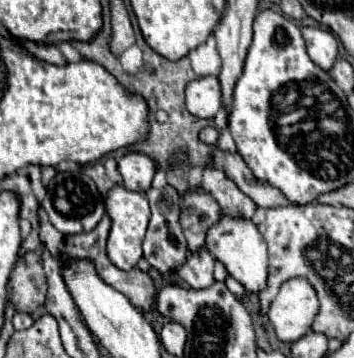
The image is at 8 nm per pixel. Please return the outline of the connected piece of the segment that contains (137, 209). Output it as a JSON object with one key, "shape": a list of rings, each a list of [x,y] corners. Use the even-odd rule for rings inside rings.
{"shape":[[[116,185],[106,197],[106,209],[108,209],[108,215],[112,217],[112,229],[108,237],[108,257],[118,269],[130,271],[142,259],[142,239],[150,221],[148,199],[144,197],[144,193],[128,191],[126,187]]]}

